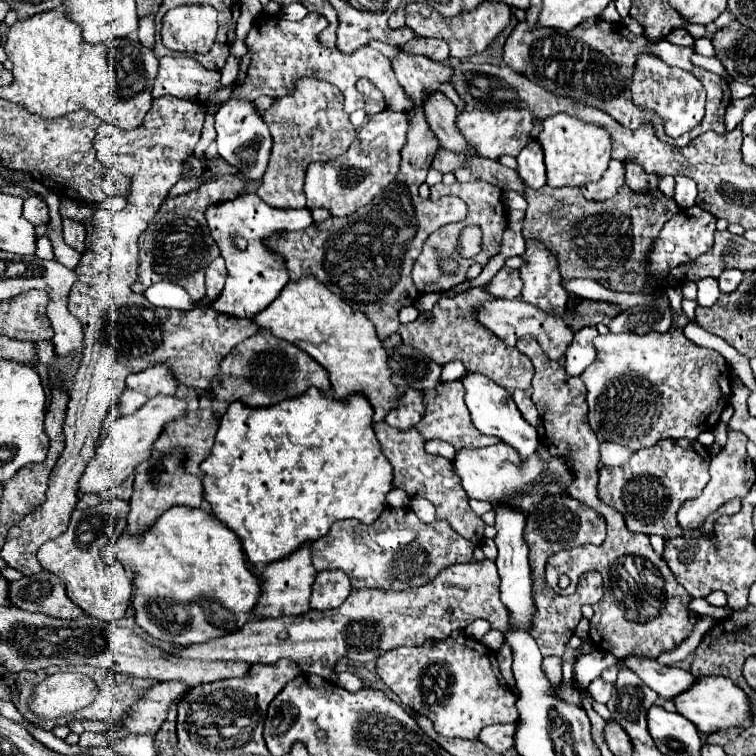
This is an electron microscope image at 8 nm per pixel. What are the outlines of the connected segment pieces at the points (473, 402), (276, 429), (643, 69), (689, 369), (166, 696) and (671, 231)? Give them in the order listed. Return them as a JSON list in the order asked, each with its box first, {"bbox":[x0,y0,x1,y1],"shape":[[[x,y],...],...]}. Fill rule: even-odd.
[{"bbox":[460,371,540,457],"shape":[[[466,371],[462,377],[460,377],[464,389],[466,389],[466,405],[472,413],[472,423],[474,427],[484,433],[484,435],[494,435],[498,439],[502,439],[506,445],[512,445],[520,457],[528,457],[532,455],[538,445],[540,445],[540,437],[538,437],[538,431],[536,427],[532,427],[518,411],[516,403],[512,401],[512,395],[496,385],[494,381],[488,381],[488,377],[480,375],[480,373],[472,373],[472,371]]]},{"bbox":[200,389,392,565],"shape":[[[308,389],[300,397],[294,397],[292,401],[280,401],[280,405],[270,405],[270,407],[260,407],[260,409],[248,409],[248,405],[234,401],[232,405],[228,405],[226,413],[222,415],[212,453],[202,461],[200,469],[206,473],[204,499],[212,505],[212,513],[242,539],[242,547],[252,565],[278,561],[278,559],[290,555],[292,551],[296,551],[302,543],[324,537],[328,533],[330,525],[338,519],[354,517],[366,525],[374,523],[378,519],[378,515],[386,509],[386,493],[392,489],[392,465],[380,451],[380,445],[378,445],[378,439],[376,439],[374,427],[372,427],[372,405],[368,403],[368,399],[362,397],[362,393],[354,393],[354,395],[346,397],[344,401],[340,401],[340,399],[328,399],[324,393],[320,393],[320,389]]]},{"bbox":[632,49,704,138],"shape":[[[650,49],[638,55],[634,77],[632,77],[632,101],[636,107],[654,111],[662,117],[667,135],[677,138],[692,131],[704,117],[704,87],[688,71],[664,65]]]},{"bbox":[580,327,732,451],"shape":[[[672,327],[666,333],[648,333],[648,335],[636,335],[636,333],[608,333],[598,335],[594,339],[596,347],[596,361],[584,369],[580,375],[588,395],[588,423],[596,431],[600,441],[616,441],[630,451],[638,451],[644,447],[654,445],[662,437],[672,439],[696,439],[700,431],[710,431],[718,423],[718,405],[720,413],[728,405],[732,395],[732,373],[726,363],[726,359],[714,351],[700,347],[686,339],[682,333],[682,327]],[[610,411],[616,411],[616,421],[608,421]]]},{"bbox":[108,681,188,745],"shape":[[[162,681],[156,683],[154,687],[150,687],[146,691],[146,695],[132,707],[132,715],[128,719],[122,721],[122,729],[120,731],[108,731],[108,741],[110,745],[116,745],[118,739],[122,739],[124,735],[146,735],[146,733],[156,733],[162,725],[162,721],[166,719],[166,711],[168,705],[172,701],[176,701],[184,691],[188,689],[188,685],[180,683],[180,681]]]},{"bbox":[650,205,716,277],"shape":[[[698,205],[690,209],[682,209],[660,231],[660,237],[656,239],[656,245],[652,247],[652,253],[650,253],[650,273],[664,277],[668,269],[694,261],[696,257],[700,257],[712,247],[714,231],[716,231],[716,217],[712,213],[704,213],[704,209],[700,209]]]}]

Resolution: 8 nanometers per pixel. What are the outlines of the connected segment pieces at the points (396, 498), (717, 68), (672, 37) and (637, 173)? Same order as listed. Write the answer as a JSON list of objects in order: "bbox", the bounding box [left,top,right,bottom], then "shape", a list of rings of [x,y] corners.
[{"bbox":[388,489,410,507],"shape":[[[392,489],[388,493],[388,505],[392,505],[392,507],[408,507],[408,503],[410,503],[410,497],[402,489]]]},{"bbox":[700,57,732,81],"shape":[[[702,57],[702,61],[700,61],[700,65],[704,67],[704,69],[708,69],[708,71],[712,71],[712,73],[716,73],[716,75],[720,75],[720,77],[724,77],[726,81],[732,81],[730,77],[728,77],[728,73],[726,73],[726,69],[724,69],[724,65],[718,61],[718,59],[708,59],[708,57]]]},{"bbox":[667,29,695,48],"shape":[[[676,29],[667,37],[667,41],[675,45],[684,45],[694,48],[695,39],[689,34],[686,29]]]},{"bbox":[626,163,652,193],"shape":[[[626,163],[626,185],[636,191],[636,193],[642,193],[642,191],[648,191],[650,187],[650,181],[652,181],[652,175],[648,175],[640,165],[636,163]]]}]

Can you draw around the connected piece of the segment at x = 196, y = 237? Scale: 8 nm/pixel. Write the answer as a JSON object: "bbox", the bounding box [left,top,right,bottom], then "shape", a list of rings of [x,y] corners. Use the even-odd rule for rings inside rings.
{"bbox":[136,175,246,301],"shape":[[[224,175],[216,181],[208,181],[200,185],[196,191],[180,195],[178,207],[170,207],[168,199],[160,205],[156,217],[148,223],[148,229],[140,235],[140,277],[136,281],[136,293],[144,293],[156,281],[170,281],[182,285],[194,301],[202,301],[206,295],[204,287],[204,271],[206,267],[220,255],[218,245],[214,243],[208,223],[204,219],[204,211],[210,203],[236,199],[244,193],[246,181],[236,175]]]}

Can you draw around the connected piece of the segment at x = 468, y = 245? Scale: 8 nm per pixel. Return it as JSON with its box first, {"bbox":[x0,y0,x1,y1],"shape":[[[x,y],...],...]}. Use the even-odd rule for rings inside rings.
{"bbox":[458,227,480,257],"shape":[[[466,227],[460,235],[460,247],[458,251],[462,253],[462,257],[472,257],[480,251],[480,229],[478,227]]]}

